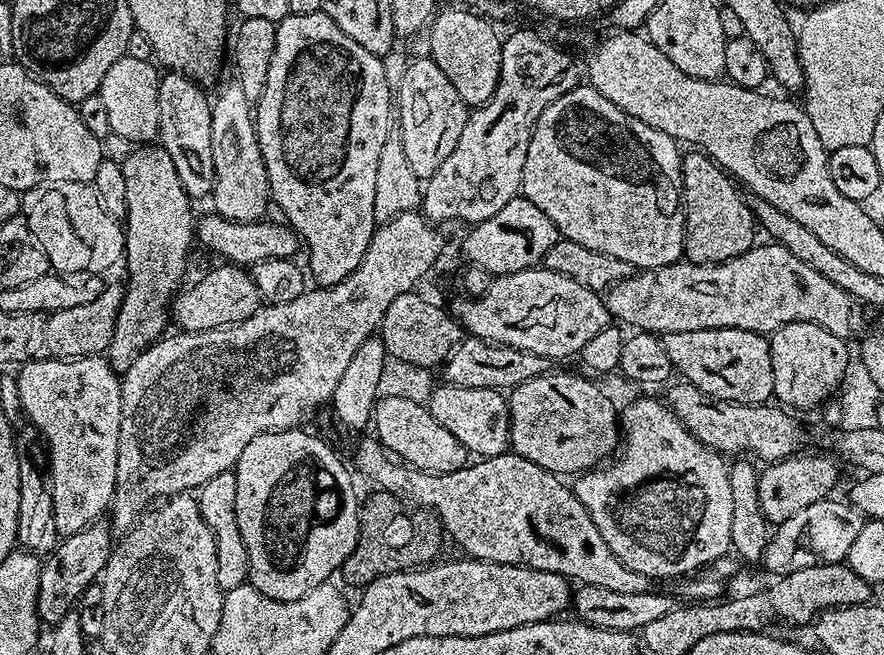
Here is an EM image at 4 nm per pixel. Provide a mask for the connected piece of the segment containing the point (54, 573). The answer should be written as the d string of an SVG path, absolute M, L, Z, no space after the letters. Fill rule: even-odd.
M97 522L78 530L78 534L70 534L67 538L61 539L56 549L47 553L46 559L40 565L36 607L41 625L55 626L58 622L62 622L62 618L66 618L68 612L73 611L83 591L101 579L113 547L113 529L107 523Z

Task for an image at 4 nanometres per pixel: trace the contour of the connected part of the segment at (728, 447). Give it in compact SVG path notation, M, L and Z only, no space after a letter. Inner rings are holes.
M673 383L667 389L668 407L686 426L686 430L690 430L694 438L698 438L698 442L710 446L714 451L727 454L729 457L736 456L739 452L749 452L750 455L757 456L752 458L757 461L764 460L763 462L789 460L792 456L805 451L804 443L808 440L808 432L792 417L795 415L791 411L772 402L732 404L728 400L719 400L698 390L693 384L679 383Z

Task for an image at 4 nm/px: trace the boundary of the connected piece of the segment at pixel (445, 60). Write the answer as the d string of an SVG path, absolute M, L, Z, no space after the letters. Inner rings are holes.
M460 8L437 11L427 33L426 41L430 58L450 78L458 98L469 106L482 106L498 86L502 62L502 36L496 33L493 21L476 15L475 11L463 12Z

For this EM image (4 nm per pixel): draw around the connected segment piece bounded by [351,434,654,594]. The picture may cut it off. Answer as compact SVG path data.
M364 434L356 444L351 463L356 463L355 471L365 476L379 491L394 494L394 498L416 510L430 510L441 523L445 533L452 535L464 554L474 560L485 560L495 564L519 564L534 570L546 570L559 576L567 576L569 581L580 584L602 586L606 590L618 590L618 594L642 594L653 591L654 584L649 577L630 570L602 542L594 518L578 502L575 491L563 484L555 472L548 472L542 466L522 458L514 451L497 456L485 456L469 462L453 472L427 472L404 463L388 448L384 447L375 435Z

